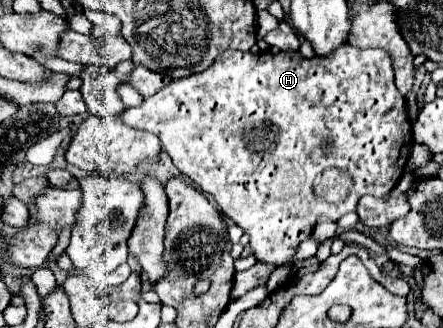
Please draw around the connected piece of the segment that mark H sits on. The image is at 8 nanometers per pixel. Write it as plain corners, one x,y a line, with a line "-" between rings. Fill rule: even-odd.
349,43
329,59
303,59
297,51
259,55
225,51
207,71
171,81
147,97
143,105
123,109
117,119
127,127
157,135
173,165
201,191
213,195
221,211
249,235
253,255
273,265
293,261
301,241
311,237
321,217
337,221
357,209
361,195
387,195
403,177
413,147
405,97
393,83
389,55
381,49
357,49
-
327,167
343,169
353,177
349,197
335,205
317,201
313,195
315,179

